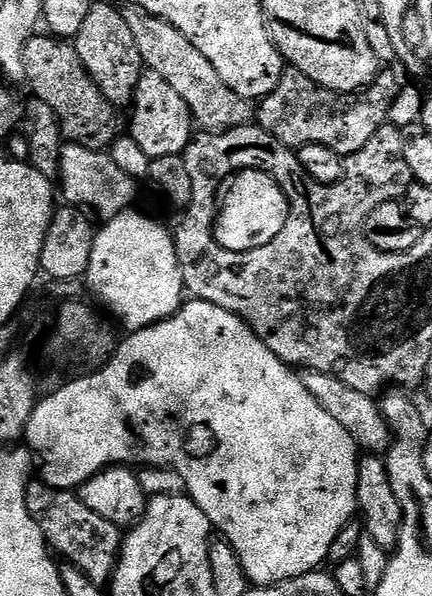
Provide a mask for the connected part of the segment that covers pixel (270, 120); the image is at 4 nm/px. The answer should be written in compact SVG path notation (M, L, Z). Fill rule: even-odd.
M286 70L283 71L276 90L262 97L257 105L256 124L291 150L315 144L328 147L336 155L345 158L368 146L368 142L372 142L372 134L376 134L376 130L387 123L399 87L400 81L386 70L379 71L369 88L353 94L333 92L312 82L312 78L303 72Z

